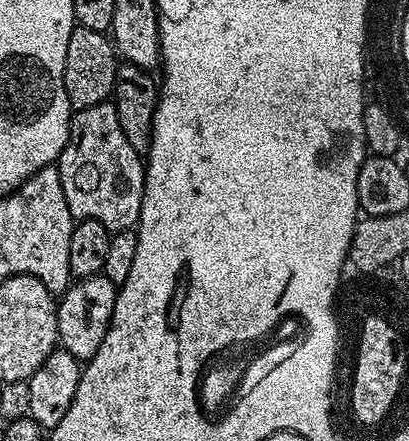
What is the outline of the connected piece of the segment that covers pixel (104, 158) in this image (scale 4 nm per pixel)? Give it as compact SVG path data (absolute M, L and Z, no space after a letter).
M111 101L82 107L72 112L67 145L61 150L55 166L63 185L67 209L71 209L74 220L99 221L99 225L103 225L110 233L132 231L136 228L143 205L145 164L142 152L131 149L131 144L127 142L123 128L119 125L117 110Z

